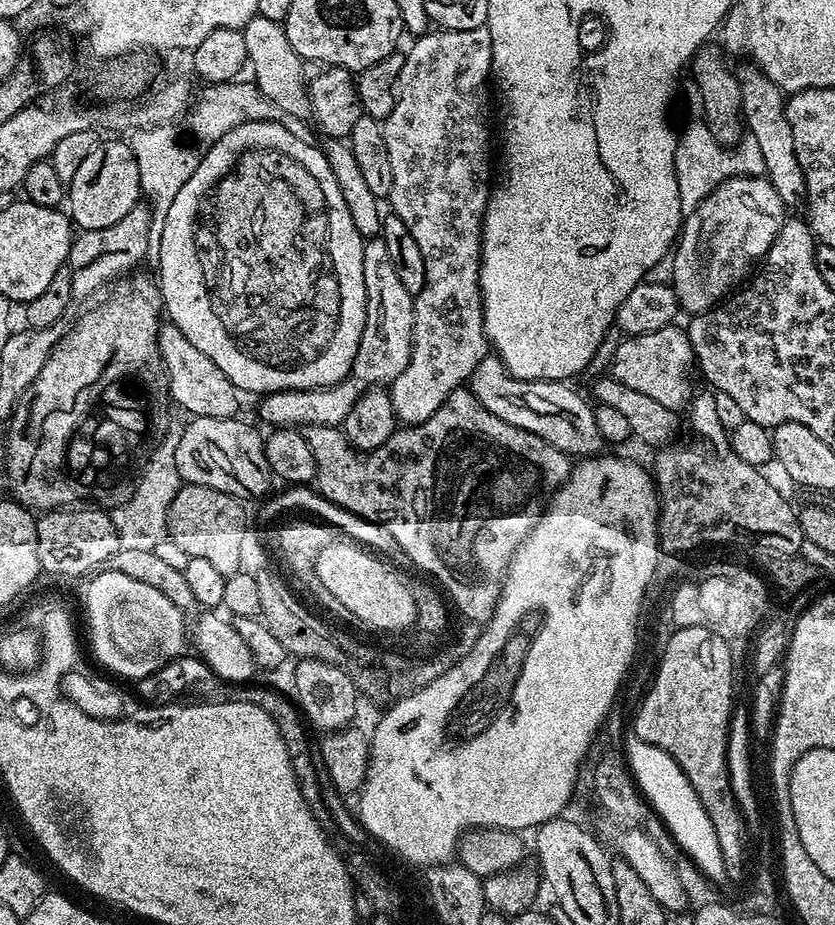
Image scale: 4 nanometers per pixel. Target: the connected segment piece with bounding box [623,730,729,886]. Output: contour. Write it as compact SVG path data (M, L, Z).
M627 731L623 739L623 751L636 785L650 808L662 818L675 842L712 882L722 886L729 883L726 866L722 861L722 850L715 837L714 826L706 815L698 794L690 786L689 779L682 773L674 758L664 750L651 746L638 738L636 732Z

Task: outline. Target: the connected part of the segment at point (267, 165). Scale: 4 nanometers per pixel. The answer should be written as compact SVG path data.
M269 120L266 122L246 122L242 126L236 126L234 130L230 130L226 134L222 134L222 138L218 138L218 142L211 144L204 157L198 162L194 174L190 174L190 178L186 178L186 186L182 186L182 190L178 190L174 202L170 202L170 214L166 214L166 222L162 226L162 246L158 253L158 259L160 259L158 283L160 297L164 299L163 311L166 313L167 319L176 324L178 330L182 330L182 334L186 334L186 338L190 338L190 342L194 342L194 346L198 346L198 350L202 350L202 354L206 354L206 358L210 358L210 362L214 362L214 366L218 366L218 370L222 370L222 374L226 374L226 378L230 378L232 385L241 393L310 392L315 388L329 388L348 377L348 372L352 369L354 362L354 354L358 354L358 342L362 342L362 326L366 322L366 278L362 278L364 242L365 237L358 234L354 222L350 219L350 210L346 210L342 190L338 190L338 181L334 178L334 170L330 170L330 162L326 162L323 151L317 145L315 148L312 142L308 140L294 138L294 134L290 134L290 130L286 130L286 126L281 124L275 124Z

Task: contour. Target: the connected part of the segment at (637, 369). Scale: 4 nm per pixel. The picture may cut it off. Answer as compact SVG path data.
M671 326L621 340L612 358L610 375L622 382L622 386L630 386L630 390L638 390L638 394L646 394L649 398L662 402L662 406L683 409L694 395L692 372L694 376L696 355L690 346L687 331L678 327Z

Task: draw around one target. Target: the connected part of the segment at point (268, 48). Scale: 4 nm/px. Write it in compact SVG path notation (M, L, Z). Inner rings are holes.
M255 15L246 22L242 30L246 38L246 54L248 55L247 67L252 68L251 79L286 114L294 114L294 118L299 120L308 120L312 115L310 98L308 97L309 81L303 76L304 61L300 59L299 54L290 46L290 38L286 38L286 30L283 23L270 18L262 18Z

